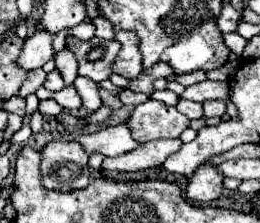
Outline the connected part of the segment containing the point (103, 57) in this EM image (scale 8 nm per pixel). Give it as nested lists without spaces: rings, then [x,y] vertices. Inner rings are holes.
[[[70,37],[68,49],[72,49],[78,59],[78,75],[90,77],[100,83],[102,79],[108,79],[112,75],[112,65],[120,51],[120,45],[116,39],[106,41],[92,37],[88,41],[80,41],[76,37]]]

